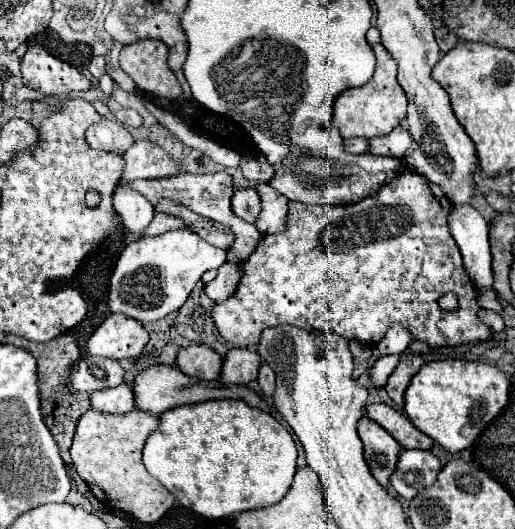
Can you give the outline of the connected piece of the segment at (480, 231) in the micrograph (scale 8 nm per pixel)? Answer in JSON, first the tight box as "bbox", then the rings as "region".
{"bbox":[450,205,494,289],"region":[[[454,205],[450,229],[462,251],[464,267],[474,287],[490,289],[494,285],[494,273],[488,243],[488,223],[472,205]]]}

